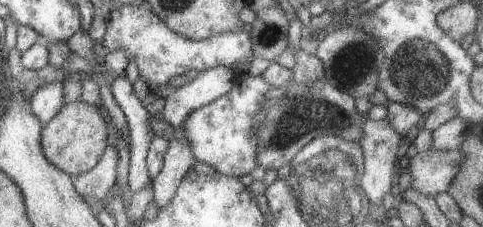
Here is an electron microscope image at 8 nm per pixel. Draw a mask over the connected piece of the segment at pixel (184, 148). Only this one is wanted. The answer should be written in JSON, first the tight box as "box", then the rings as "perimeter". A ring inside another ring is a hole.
{"box":[150,123,194,209],"perimeter":[[[183,123],[173,129],[172,137],[167,142],[168,146],[163,155],[162,168],[156,174],[154,180],[150,180],[151,190],[153,192],[153,203],[158,209],[162,208],[172,196],[186,175],[191,169],[194,161],[192,152],[190,152],[190,144],[184,138],[186,134],[182,132]]]}

